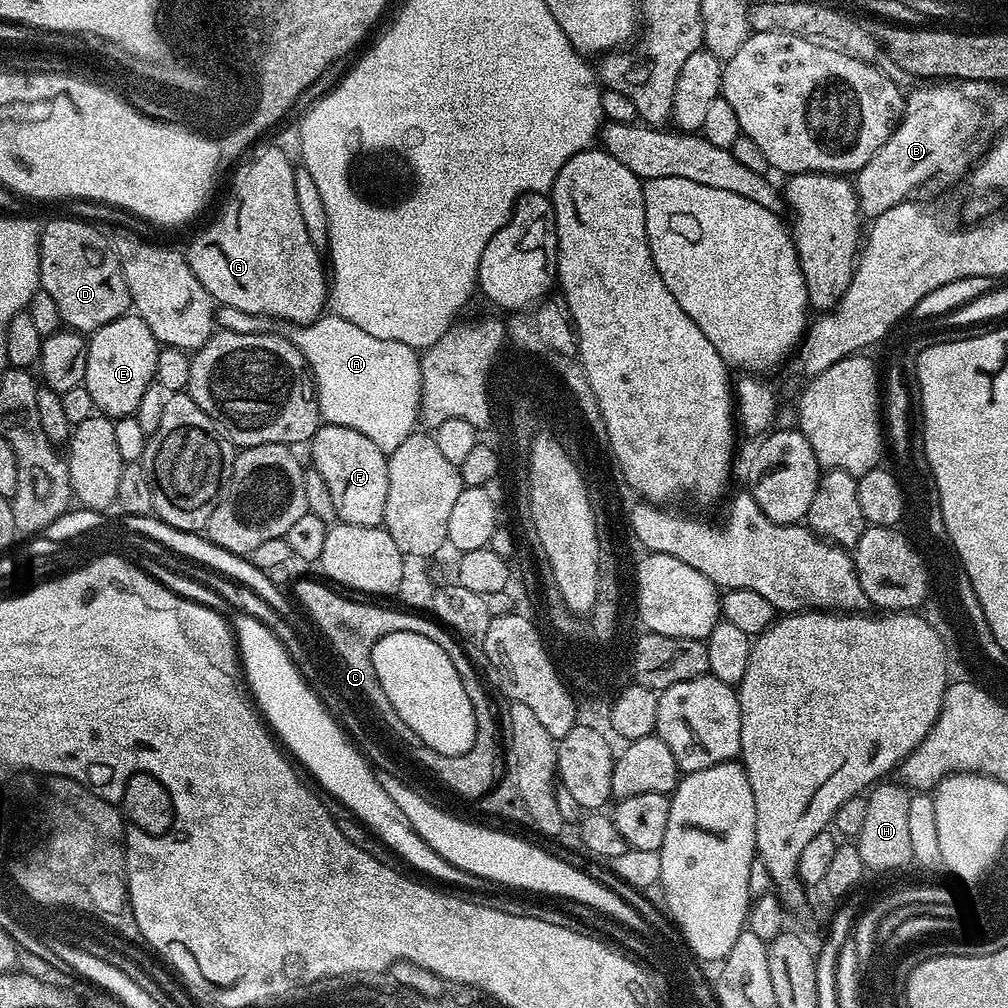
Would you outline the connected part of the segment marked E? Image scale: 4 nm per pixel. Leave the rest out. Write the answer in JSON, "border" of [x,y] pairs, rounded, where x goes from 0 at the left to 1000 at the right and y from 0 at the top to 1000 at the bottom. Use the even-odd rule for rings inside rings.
{"border":[[[128,312],[113,315],[113,319],[105,319],[105,323],[86,334],[86,339],[82,382],[89,387],[89,395],[93,395],[95,409],[108,415],[134,413],[141,393],[153,381],[160,347],[153,331],[149,331],[149,323],[145,323],[141,314]]]}

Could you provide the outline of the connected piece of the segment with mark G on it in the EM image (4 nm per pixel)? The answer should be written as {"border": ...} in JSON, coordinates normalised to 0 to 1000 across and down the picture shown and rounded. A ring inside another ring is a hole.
{"border":[[[261,143],[229,172],[230,191],[218,215],[203,230],[191,236],[190,243],[185,246],[185,257],[196,280],[200,280],[215,303],[232,304],[236,308],[244,308],[244,312],[269,313],[274,319],[291,317],[289,320],[294,323],[310,321],[323,310],[323,299],[327,294],[323,266],[318,251],[308,240],[308,232],[304,232],[300,211],[296,208],[292,163],[286,160],[285,153],[276,144]]]}

